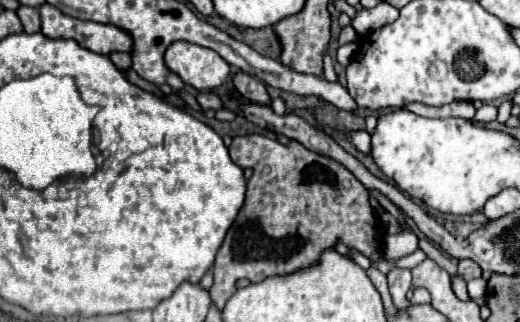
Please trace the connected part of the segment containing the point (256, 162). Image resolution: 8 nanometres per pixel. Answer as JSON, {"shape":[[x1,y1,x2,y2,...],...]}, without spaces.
{"shape":[[264,135,234,137,228,151,230,151,230,159,238,167,242,169,250,167,254,175,246,181,246,201,236,221,228,229,222,247,218,249,218,255,212,267,214,271,214,287,210,289,212,297,222,297,222,277,224,277,224,283,234,283,238,279,260,283,274,275,284,277,294,271,316,265,320,255,326,249,334,249,338,243,344,243,348,249,366,255,372,265,384,259,384,251,382,251,384,227,378,215,374,213,374,209,370,207,370,191,362,187,362,183,344,165,340,165,338,161,330,157,324,157,320,153,306,149,298,141,280,145,278,141,268,139]]}

